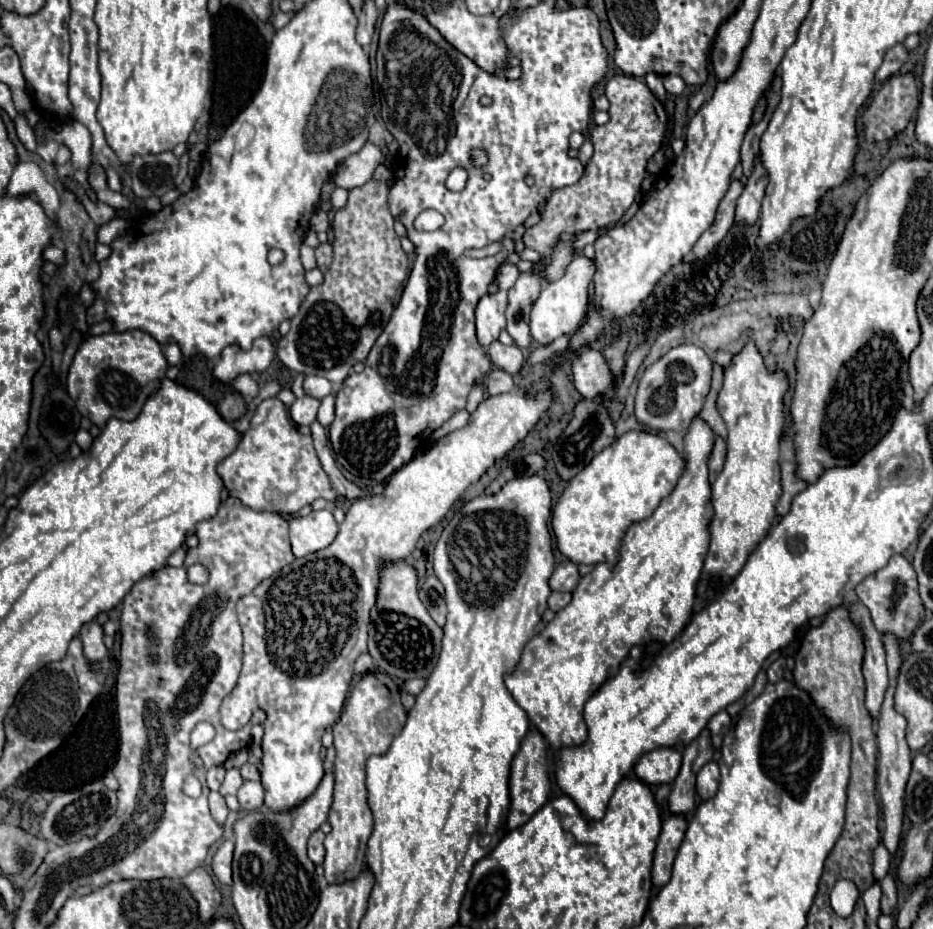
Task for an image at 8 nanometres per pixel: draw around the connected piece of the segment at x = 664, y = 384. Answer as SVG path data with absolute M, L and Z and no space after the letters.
M681 344L677 348L671 348L655 364L651 364L645 370L643 378L639 380L639 388L635 396L637 422L659 432L667 432L667 430L685 432L693 416L701 412L703 402L709 394L711 370L713 370L713 362L703 348L695 344Z

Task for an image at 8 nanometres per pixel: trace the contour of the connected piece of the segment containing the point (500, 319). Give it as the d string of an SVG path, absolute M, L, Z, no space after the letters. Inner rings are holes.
M499 290L497 294L485 294L475 308L477 340L483 348L499 338L499 332L505 328L505 306L507 292Z

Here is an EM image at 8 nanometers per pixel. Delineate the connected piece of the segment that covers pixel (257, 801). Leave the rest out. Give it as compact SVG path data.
M251 780L243 782L243 786L237 792L237 798L239 798L241 808L247 810L247 812L259 808L263 804L263 786L261 786L261 782L251 782Z

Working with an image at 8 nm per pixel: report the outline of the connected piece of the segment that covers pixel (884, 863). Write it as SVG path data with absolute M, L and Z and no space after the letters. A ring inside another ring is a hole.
M879 844L877 850L875 850L875 856L873 856L873 858L875 858L875 864L873 864L873 876L875 876L877 880L881 880L881 878L885 878L887 872L889 872L891 856L889 856L889 852L885 850L885 846Z

